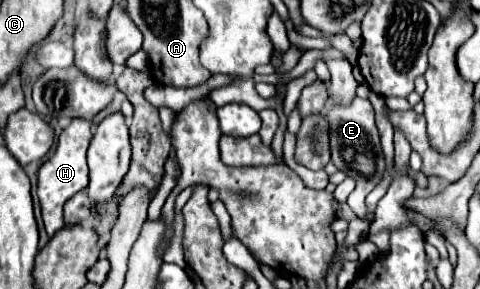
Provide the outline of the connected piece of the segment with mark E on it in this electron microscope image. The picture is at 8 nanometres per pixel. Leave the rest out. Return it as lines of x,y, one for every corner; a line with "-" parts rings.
355,98
349,108
331,108
327,112
327,122
331,126
329,138
331,138
331,162
343,170
347,176
353,176
357,186
347,198
347,204
355,212
355,216
373,222
375,216
367,216
367,204
365,198
367,194
375,188
375,184
381,180
385,172
385,160
381,156
381,142
379,142
379,132
375,126
375,112
369,100

